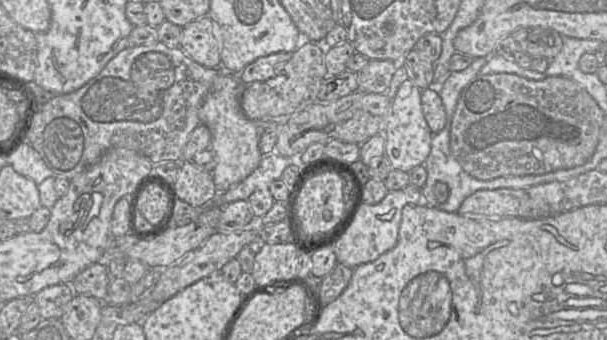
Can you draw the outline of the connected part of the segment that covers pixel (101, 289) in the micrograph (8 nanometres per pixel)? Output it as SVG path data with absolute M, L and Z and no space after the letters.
M104 261L91 264L80 272L71 282L76 294L94 297L105 303L108 277Z

